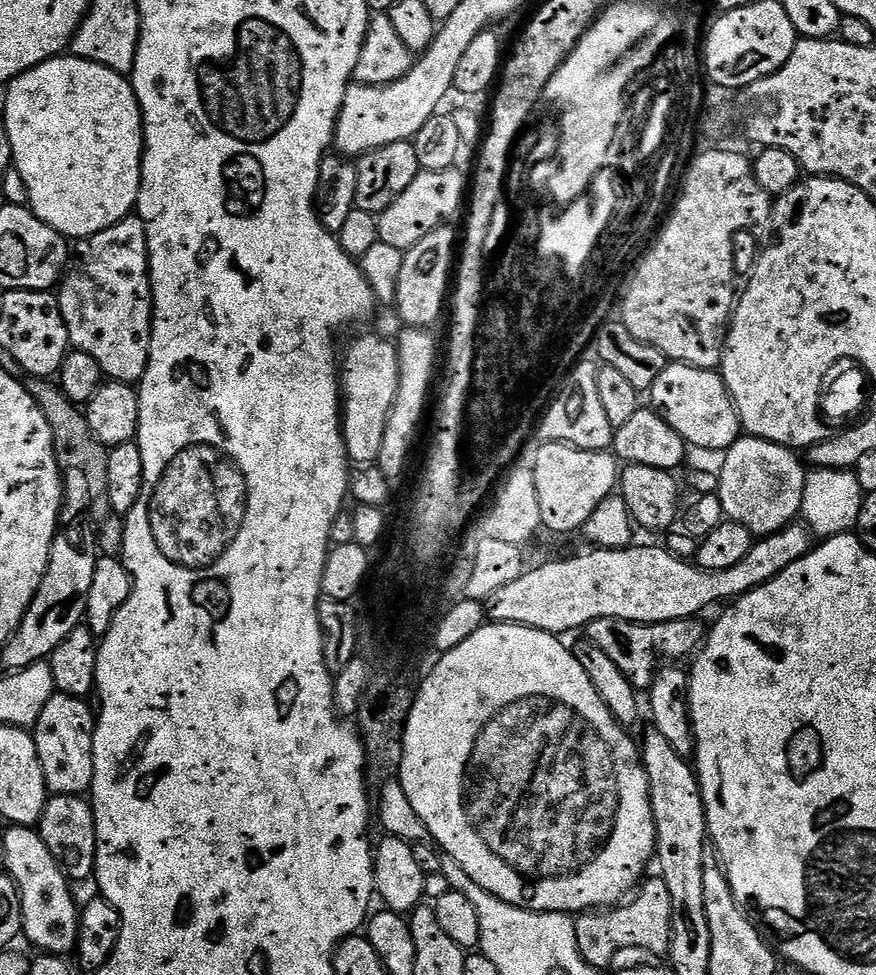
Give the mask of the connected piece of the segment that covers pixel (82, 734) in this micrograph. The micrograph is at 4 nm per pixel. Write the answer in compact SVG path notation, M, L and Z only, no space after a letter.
M56 692L42 706L42 714L34 729L42 774L52 796L84 796L94 778L94 734L97 717L88 709L89 701L79 696Z

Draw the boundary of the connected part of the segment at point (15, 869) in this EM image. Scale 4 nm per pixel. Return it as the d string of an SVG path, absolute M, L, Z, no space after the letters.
M19 826L5 827L4 832L4 868L3 871L12 877L16 888L20 892L20 913L24 919L22 929L23 939L28 939L39 951L61 958L67 957L77 951L77 940L80 932L81 909L76 906L76 900L72 897L73 885L68 875L60 867L60 862L54 854L50 854L50 846L42 842L39 831L35 827L22 828Z

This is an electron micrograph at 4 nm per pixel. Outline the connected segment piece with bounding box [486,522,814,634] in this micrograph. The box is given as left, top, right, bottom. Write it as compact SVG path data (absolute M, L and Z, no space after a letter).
M804 522L787 524L774 534L757 539L752 545L750 554L738 562L738 566L730 566L725 572L707 572L696 567L695 563L681 560L680 557L668 551L667 547L660 548L602 548L585 556L572 556L569 560L552 560L549 564L540 564L537 568L529 567L521 575L502 586L486 601L486 616L489 621L497 624L517 624L534 630L542 630L553 634L565 634L575 628L587 629L590 622L598 618L618 618L628 620L632 624L661 624L671 620L690 620L699 617L703 608L711 604L723 605L735 601L736 597L752 592L758 586L770 582L786 566L794 566L814 547L814 535Z

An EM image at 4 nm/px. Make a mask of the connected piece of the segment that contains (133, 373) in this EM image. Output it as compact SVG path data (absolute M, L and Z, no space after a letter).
M133 214L93 236L85 236L74 248L74 259L58 285L60 309L66 322L69 345L98 362L101 373L117 384L139 385L148 369L152 341L152 279L148 273L146 226Z

